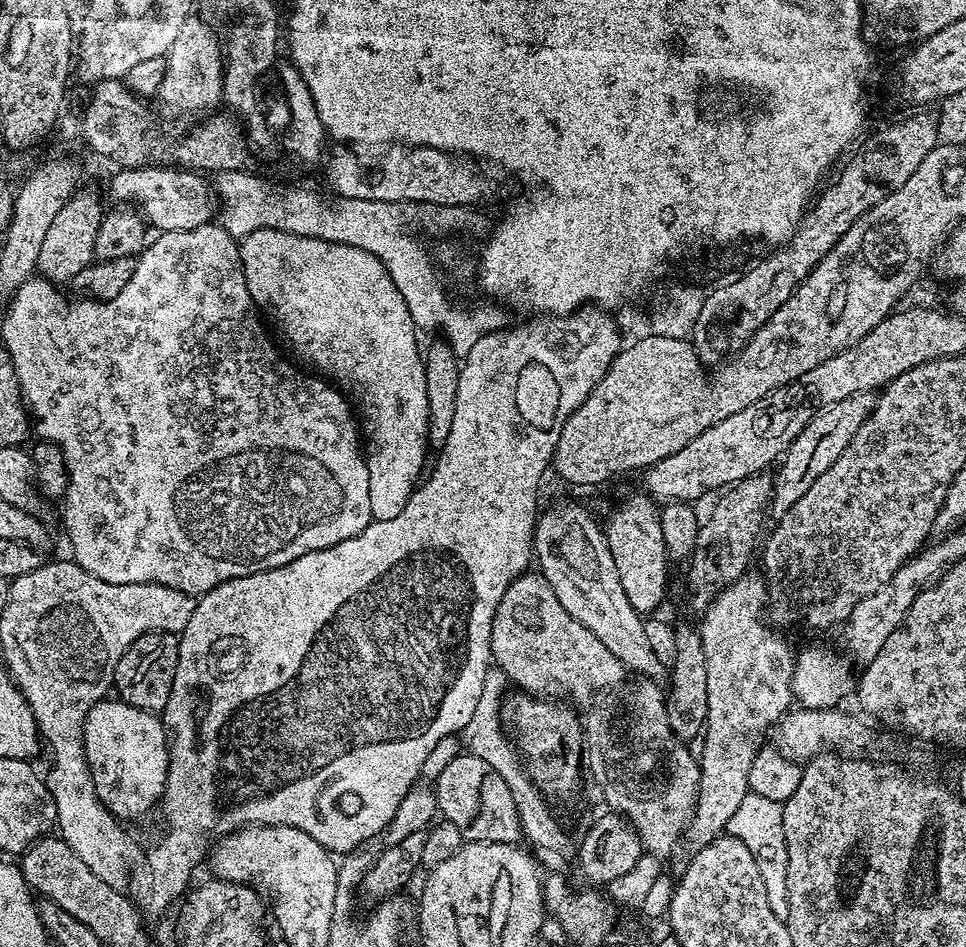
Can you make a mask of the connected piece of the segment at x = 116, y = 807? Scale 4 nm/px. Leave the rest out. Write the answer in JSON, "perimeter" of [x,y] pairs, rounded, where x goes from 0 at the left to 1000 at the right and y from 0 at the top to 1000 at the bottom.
{"perimeter":[[[123,737],[102,739],[87,763],[87,798],[91,803],[106,847],[125,867],[141,866],[151,861],[165,845],[167,848],[174,831],[176,777],[169,759],[163,753],[154,752],[152,748],[141,748]]]}

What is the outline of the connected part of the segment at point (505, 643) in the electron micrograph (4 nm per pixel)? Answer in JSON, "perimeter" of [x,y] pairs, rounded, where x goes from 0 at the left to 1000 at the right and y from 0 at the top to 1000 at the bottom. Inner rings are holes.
{"perimeter":[[[548,602],[530,614],[524,627],[520,627],[520,636],[516,636],[511,655],[509,696],[512,704],[521,707],[531,723],[548,733],[585,731],[589,740],[600,744],[620,727],[637,728],[647,721],[646,701],[582,642],[558,603]]]}

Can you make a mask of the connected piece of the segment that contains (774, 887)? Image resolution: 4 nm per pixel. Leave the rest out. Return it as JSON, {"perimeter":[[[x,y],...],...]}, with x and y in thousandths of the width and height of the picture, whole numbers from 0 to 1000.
{"perimeter":[[[775,835],[774,841],[768,843],[764,855],[760,855],[760,864],[756,864],[752,875],[753,882],[762,883],[781,902],[781,906],[787,916],[789,927],[793,931],[793,948],[797,948],[797,961],[808,969],[816,966],[816,945],[814,944],[814,919],[816,918],[816,899],[814,898],[814,881],[810,872],[810,860],[812,859],[811,848],[806,845],[791,843],[789,838]]]}

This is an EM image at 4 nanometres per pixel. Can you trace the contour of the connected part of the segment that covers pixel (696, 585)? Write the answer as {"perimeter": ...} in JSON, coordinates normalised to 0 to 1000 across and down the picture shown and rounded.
{"perimeter":[[[789,497],[780,503],[768,505],[761,511],[751,514],[744,521],[745,529],[737,536],[737,546],[733,550],[726,552],[722,560],[722,570],[717,578],[716,586],[711,592],[712,598],[712,629],[716,633],[716,638],[723,644],[729,644],[738,633],[744,628],[746,622],[753,621],[770,605],[775,603],[774,595],[778,591],[778,582],[784,579],[789,570],[791,558],[791,544],[794,546],[797,541],[799,530],[800,504],[795,504],[794,497]]]}

